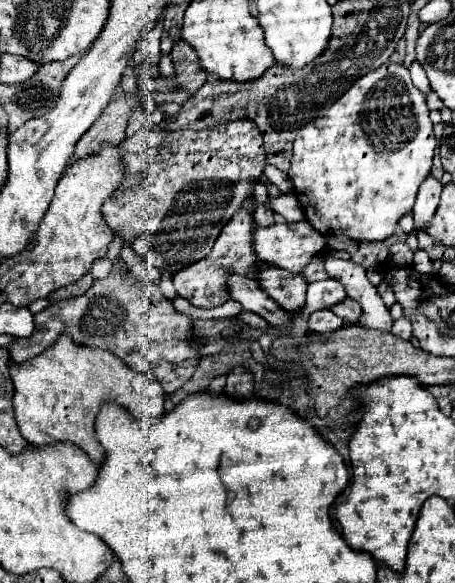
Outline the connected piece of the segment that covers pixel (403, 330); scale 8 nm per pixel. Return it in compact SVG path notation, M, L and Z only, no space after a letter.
M401 316L399 320L395 320L391 332L393 332L395 336L401 336L403 340L409 340L409 338L411 338L411 322L409 322L405 316Z

